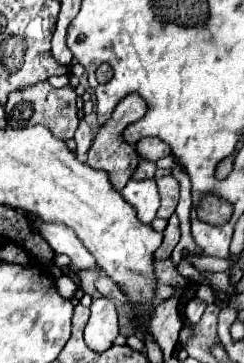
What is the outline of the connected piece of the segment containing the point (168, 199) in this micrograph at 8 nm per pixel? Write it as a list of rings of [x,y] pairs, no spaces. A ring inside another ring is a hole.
[[[165,175],[157,179],[157,187],[161,195],[161,207],[157,211],[157,217],[169,219],[175,213],[175,207],[179,203],[179,183],[171,175]]]

